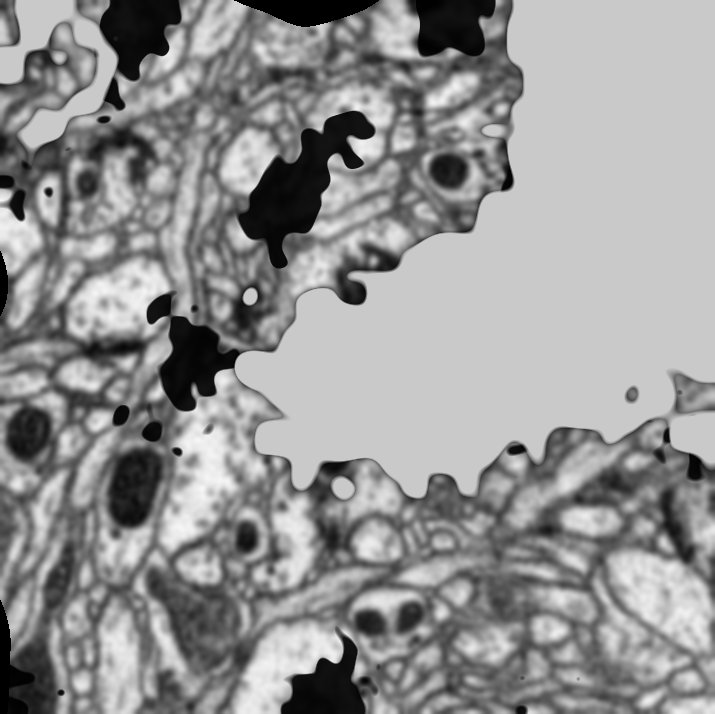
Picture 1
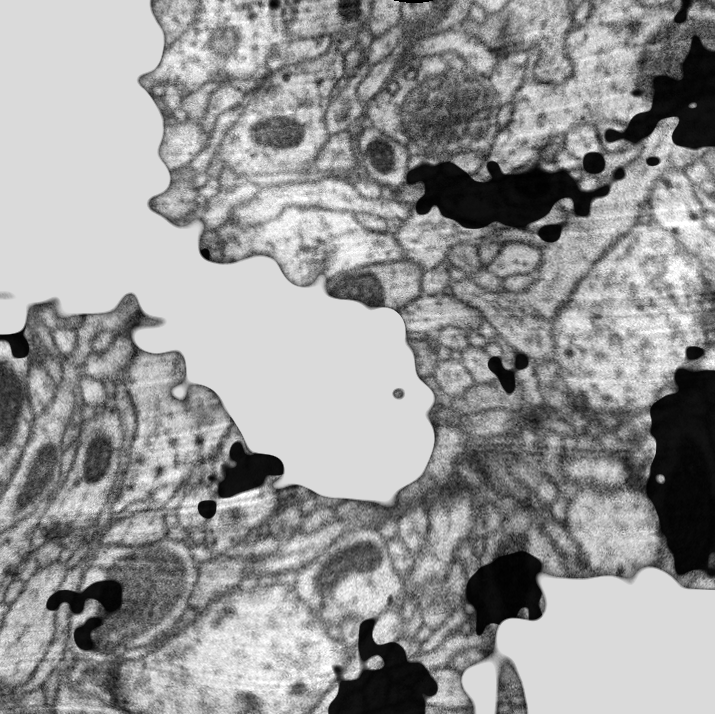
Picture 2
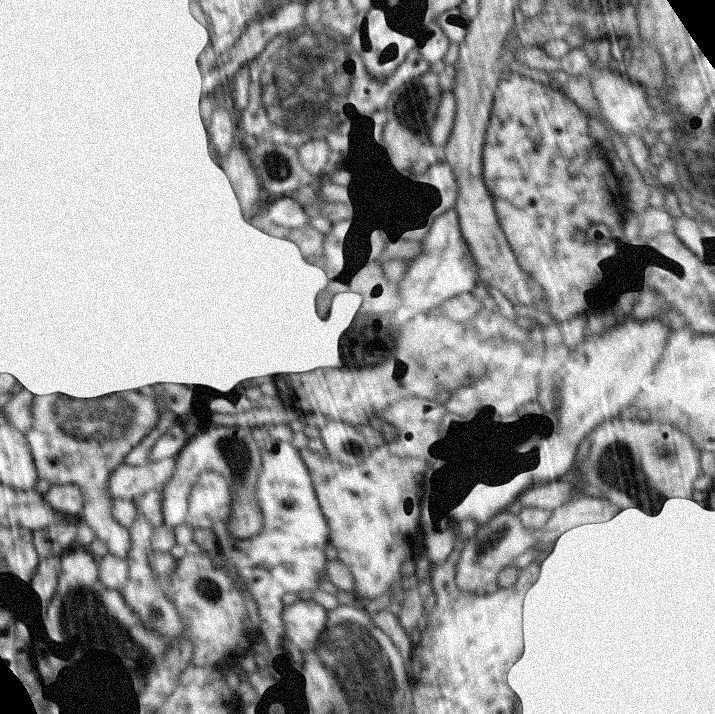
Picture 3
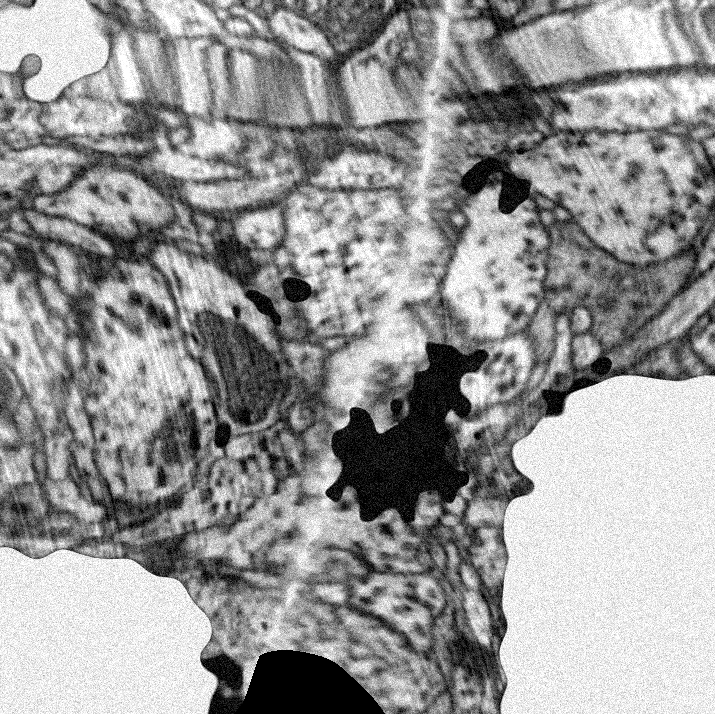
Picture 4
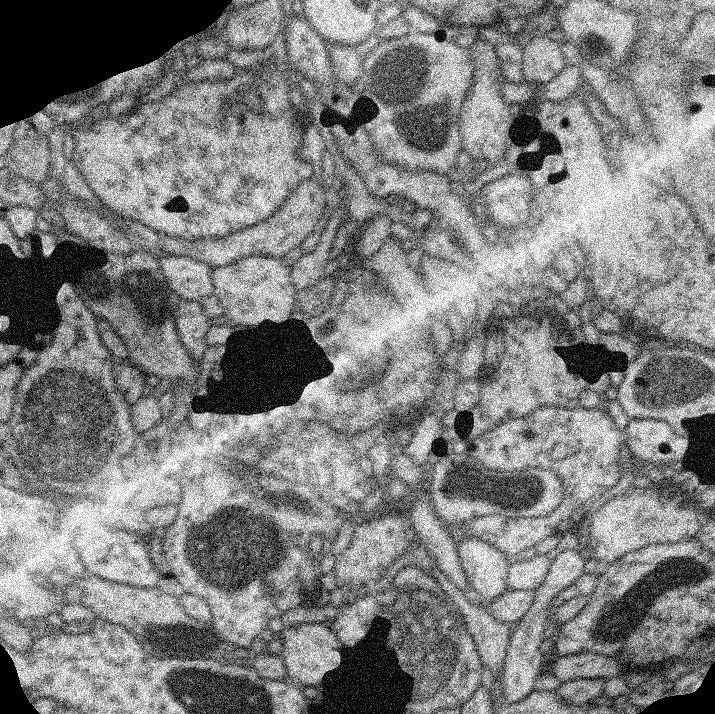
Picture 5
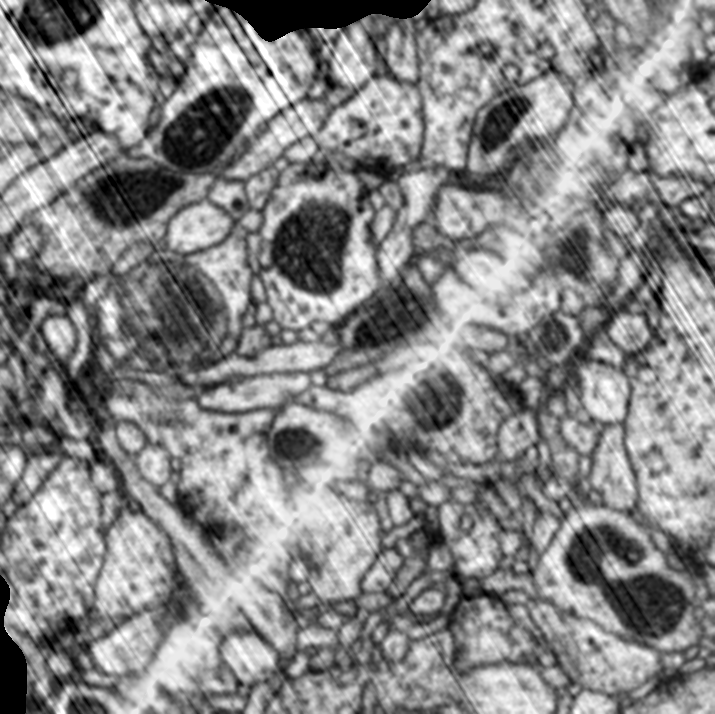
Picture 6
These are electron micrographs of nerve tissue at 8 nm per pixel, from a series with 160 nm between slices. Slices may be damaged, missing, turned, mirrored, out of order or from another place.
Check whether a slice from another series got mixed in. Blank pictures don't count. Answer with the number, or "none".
4

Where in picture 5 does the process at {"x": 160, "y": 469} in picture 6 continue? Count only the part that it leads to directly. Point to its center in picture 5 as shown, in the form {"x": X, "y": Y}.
{"x": 529, "y": 574}

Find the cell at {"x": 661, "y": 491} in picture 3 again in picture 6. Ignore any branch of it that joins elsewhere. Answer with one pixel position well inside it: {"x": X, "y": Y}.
{"x": 603, "y": 567}

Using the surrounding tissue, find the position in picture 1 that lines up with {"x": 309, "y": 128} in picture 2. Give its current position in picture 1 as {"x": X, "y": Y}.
{"x": 370, "y": 153}

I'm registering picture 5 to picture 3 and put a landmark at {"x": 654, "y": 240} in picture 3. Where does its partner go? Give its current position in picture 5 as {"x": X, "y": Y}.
{"x": 234, "y": 53}

